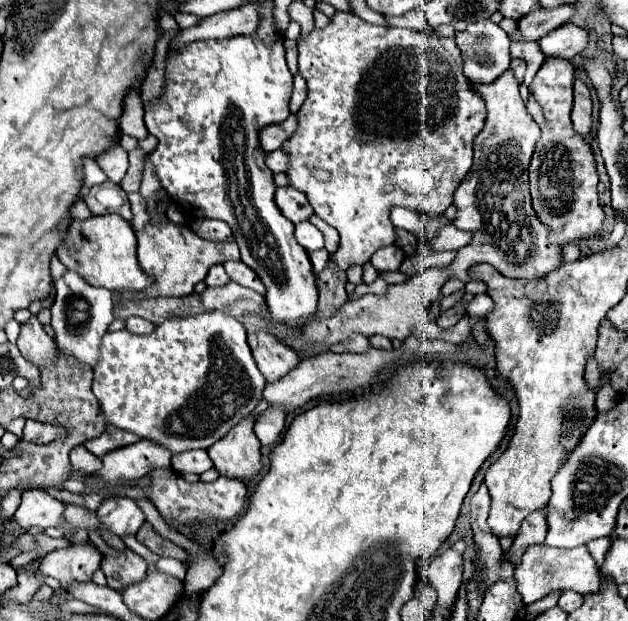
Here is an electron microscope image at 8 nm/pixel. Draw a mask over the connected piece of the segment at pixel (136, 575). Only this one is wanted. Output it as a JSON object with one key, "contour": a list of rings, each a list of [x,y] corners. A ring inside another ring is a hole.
{"contour":[[[89,532],[88,537],[102,552],[104,552],[104,560],[102,560],[102,570],[106,574],[106,580],[108,580],[108,588],[112,590],[118,590],[122,592],[122,588],[126,588],[128,584],[134,584],[134,582],[140,582],[146,574],[146,562],[144,558],[140,558],[138,554],[134,554],[132,550],[126,550],[126,552],[120,552],[120,550],[114,550],[110,548],[102,538],[100,534],[95,532]]]}

